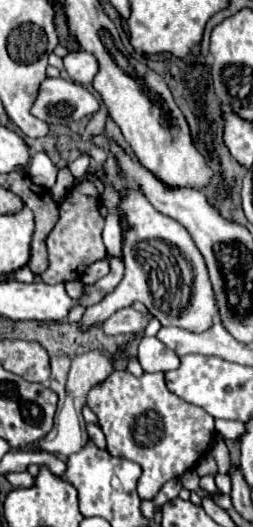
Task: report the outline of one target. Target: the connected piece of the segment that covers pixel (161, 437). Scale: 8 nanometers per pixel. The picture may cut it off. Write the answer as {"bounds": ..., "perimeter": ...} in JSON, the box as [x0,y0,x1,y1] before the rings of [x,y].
{"bounds":[87,370,215,500],"perimeter":[[[115,370],[89,390],[87,406],[99,418],[107,438],[107,450],[143,468],[137,486],[141,500],[153,500],[167,480],[179,478],[185,470],[193,468],[207,452],[215,432],[213,416],[169,392],[161,372],[135,378],[127,370]]]}

